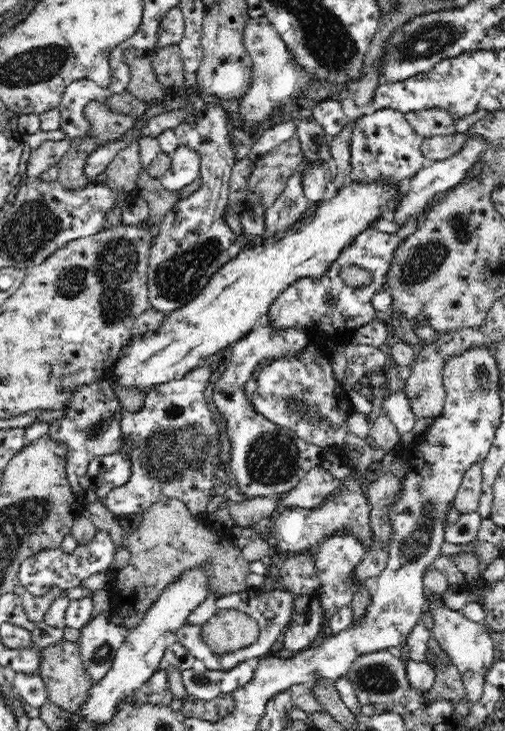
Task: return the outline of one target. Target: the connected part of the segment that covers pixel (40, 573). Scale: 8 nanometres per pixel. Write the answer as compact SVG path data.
M97 530L96 536L85 545L78 545L72 554L65 553L61 548L45 548L36 554L30 555L19 568L19 579L26 590L35 597L46 598L50 590L59 589L60 594L65 590L76 589L82 584L84 578L92 574L109 570L110 563L114 560L116 544L111 535L104 530Z

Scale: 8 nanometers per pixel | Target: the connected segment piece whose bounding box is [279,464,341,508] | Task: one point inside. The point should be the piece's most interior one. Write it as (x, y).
(317, 483)

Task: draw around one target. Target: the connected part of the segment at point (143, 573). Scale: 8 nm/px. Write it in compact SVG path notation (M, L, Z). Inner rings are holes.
M167 498L162 501L155 502L154 505L147 508L142 515L142 522L134 530L130 531L126 538L130 556L129 565L114 571L114 576L108 588L112 594L113 610L123 618L123 624L120 627L125 632L130 631L132 627L136 627L144 613L152 606L152 603L160 596L160 593L174 581L178 581L187 570L190 569L208 569L208 594L216 594L216 598L227 594L234 594L243 590L247 590L246 576L249 573L248 561L242 558L242 551L232 546L230 534L224 530L212 530L212 528L204 528L204 524L198 524L196 520L192 520L191 511L188 507L177 498Z

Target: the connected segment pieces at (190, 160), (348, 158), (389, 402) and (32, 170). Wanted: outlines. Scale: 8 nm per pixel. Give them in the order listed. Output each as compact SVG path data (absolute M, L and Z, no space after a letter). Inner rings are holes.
M180 145L170 157L172 167L162 176L161 184L166 190L178 194L200 175L201 157L200 153L186 145Z
M350 120L330 141L330 154L337 164L336 180L332 182L332 190L340 190L348 180L348 175L352 172L352 156L350 152L350 142L352 128L356 121Z
M388 390L385 395L387 397L383 399L381 414L386 415L395 424L401 437L412 430L416 416L404 391L389 392Z
M71 139L45 140L38 148L32 149L28 166L26 166L27 178L41 178L46 175L51 166L57 164L70 147Z

